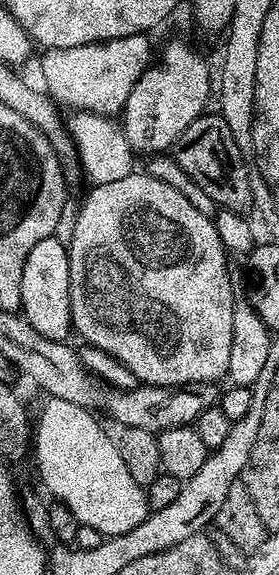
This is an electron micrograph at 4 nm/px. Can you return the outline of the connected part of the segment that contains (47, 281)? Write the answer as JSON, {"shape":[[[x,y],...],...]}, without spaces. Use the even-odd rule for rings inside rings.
{"shape":[[[59,239],[39,241],[39,245],[27,253],[27,261],[23,261],[20,314],[24,315],[35,333],[43,333],[43,337],[63,343],[73,331],[73,318],[69,296],[69,248]]]}

